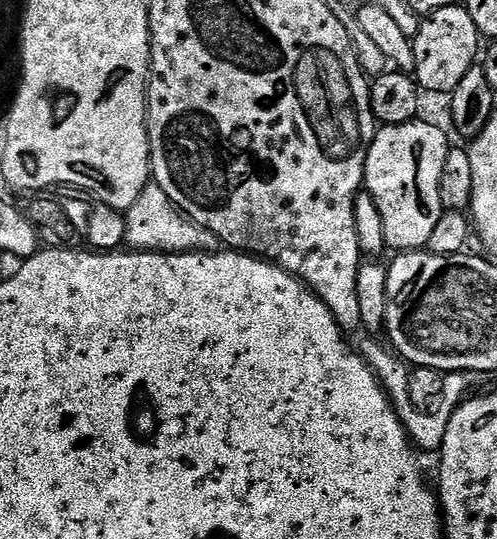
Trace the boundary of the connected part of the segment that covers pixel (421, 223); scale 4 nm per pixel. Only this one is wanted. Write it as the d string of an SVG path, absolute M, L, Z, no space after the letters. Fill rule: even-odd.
M424 118L378 127L365 159L363 188L375 198L375 206L383 214L383 234L390 249L411 252L428 245L443 211L439 182L450 147L451 141L445 137L444 130L428 124Z

